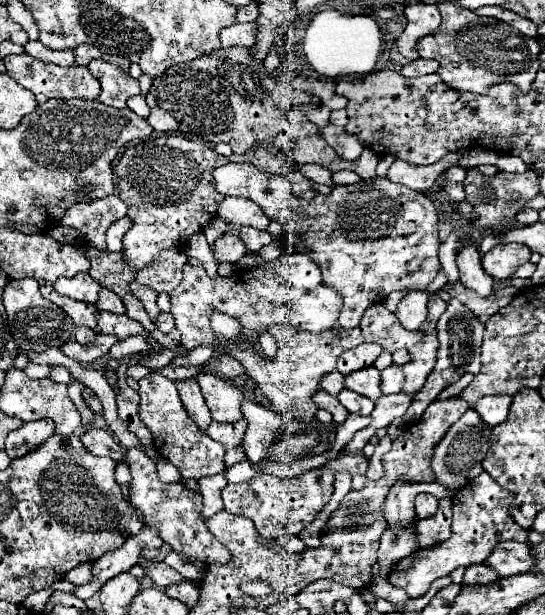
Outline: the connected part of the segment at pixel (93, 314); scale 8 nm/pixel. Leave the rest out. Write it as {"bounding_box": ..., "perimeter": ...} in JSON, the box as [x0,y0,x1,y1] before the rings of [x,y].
{"bounding_box":[40,282,100,332],"perimeter":[[[40,282],[40,292],[46,300],[58,304],[74,322],[76,326],[88,326],[92,328],[94,332],[100,332],[98,330],[98,308],[94,304],[88,304],[88,302],[78,302],[78,300],[72,300],[68,296],[60,296],[52,284],[46,284],[46,282]]]}

